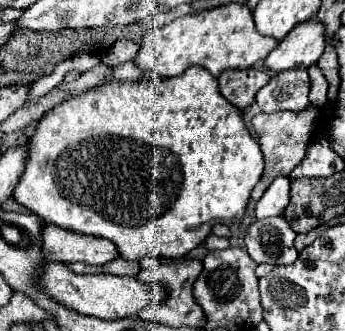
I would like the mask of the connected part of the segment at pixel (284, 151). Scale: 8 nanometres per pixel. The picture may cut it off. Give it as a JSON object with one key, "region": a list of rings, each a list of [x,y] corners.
{"region":[[[309,105],[305,111],[299,111],[299,113],[277,111],[277,113],[259,113],[253,117],[253,129],[257,131],[259,145],[261,145],[263,157],[265,157],[265,173],[263,173],[259,185],[255,185],[255,189],[251,193],[251,197],[255,201],[261,199],[261,195],[265,193],[265,189],[271,185],[271,181],[275,177],[279,177],[279,175],[287,177],[301,163],[317,121],[319,121],[319,109],[313,105]]]}

